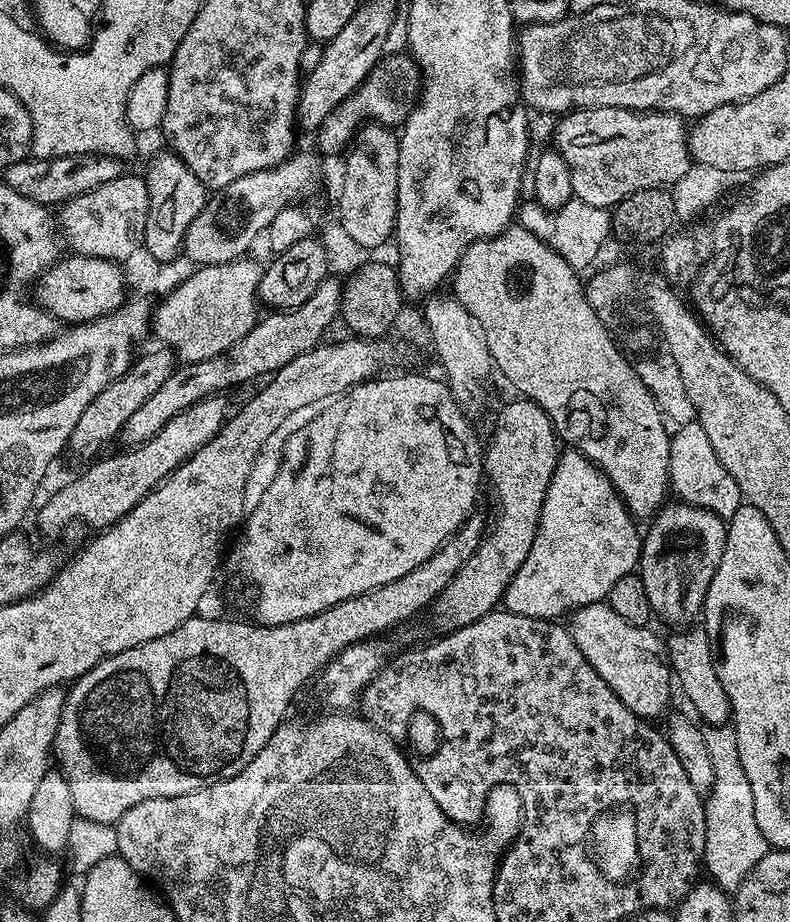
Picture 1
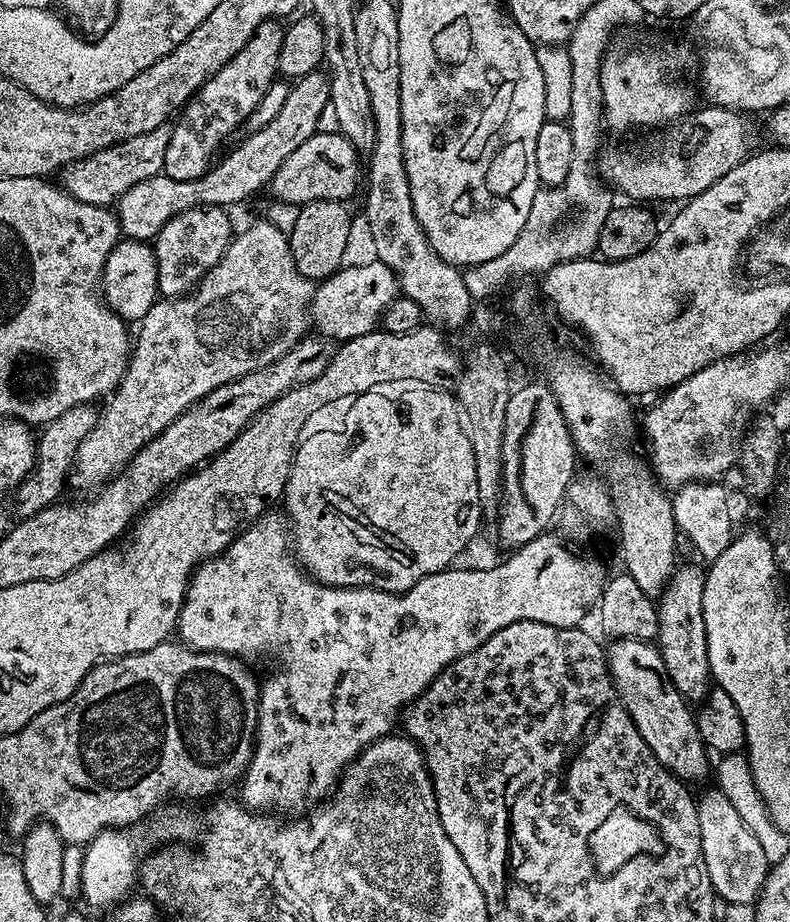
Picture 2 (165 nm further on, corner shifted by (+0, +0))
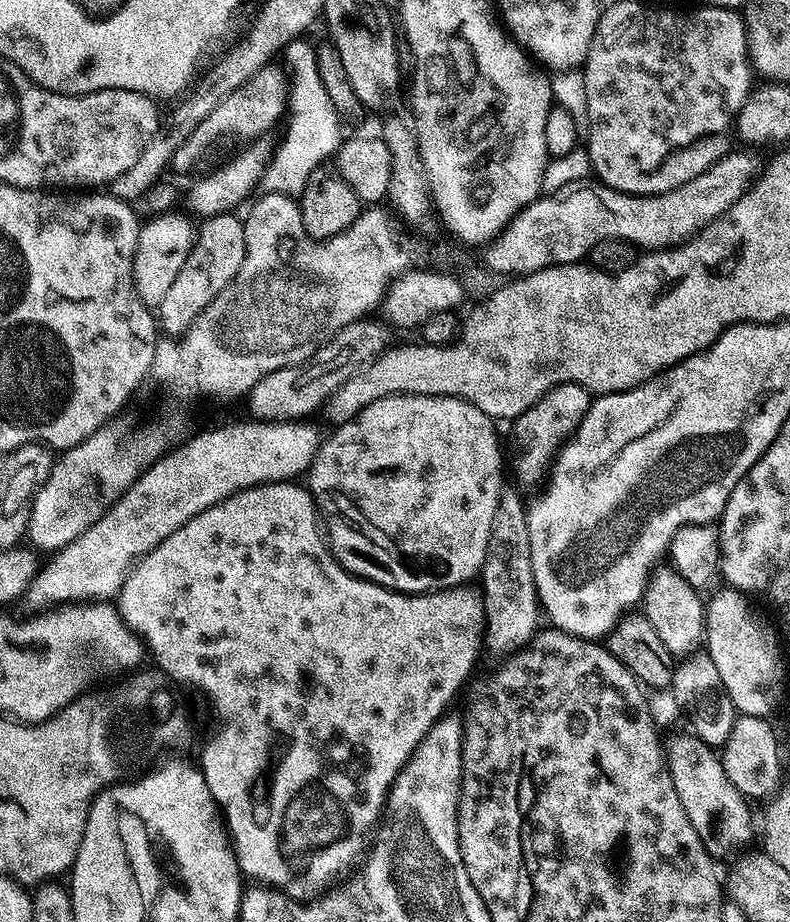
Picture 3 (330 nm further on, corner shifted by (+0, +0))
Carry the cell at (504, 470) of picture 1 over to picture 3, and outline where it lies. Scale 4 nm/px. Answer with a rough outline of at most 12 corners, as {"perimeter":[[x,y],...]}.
{"perimeter":[[559,384],[511,421],[516,476],[543,475],[593,393]]}

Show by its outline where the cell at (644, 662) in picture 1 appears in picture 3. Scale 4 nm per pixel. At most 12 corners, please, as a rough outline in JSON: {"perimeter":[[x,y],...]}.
{"perimeter":[[694,734],[666,744],[682,810],[713,858],[752,840],[748,797]]}

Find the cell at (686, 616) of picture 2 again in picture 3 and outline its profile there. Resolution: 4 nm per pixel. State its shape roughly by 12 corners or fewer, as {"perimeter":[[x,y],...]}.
{"perimeter":[[700,652],[676,664],[670,689],[691,731],[723,749],[737,710]]}

